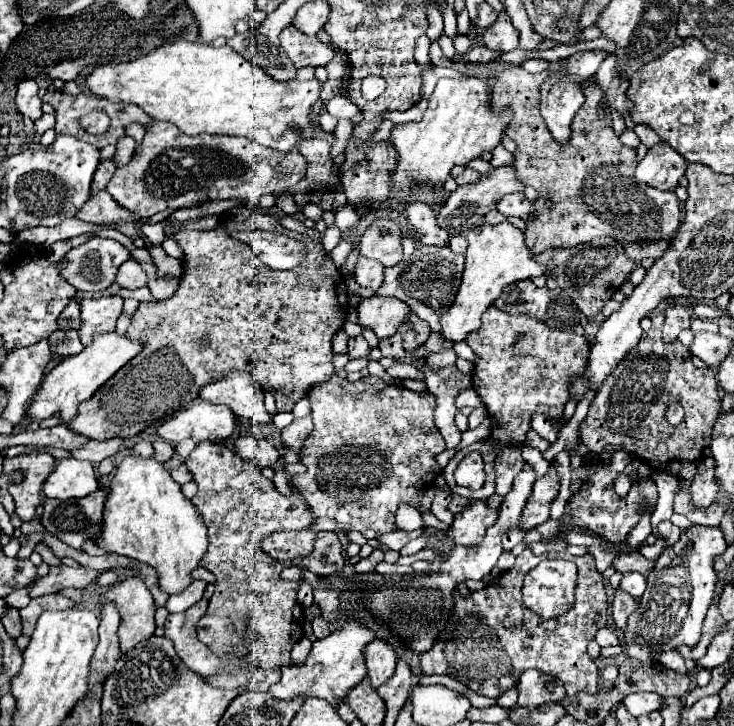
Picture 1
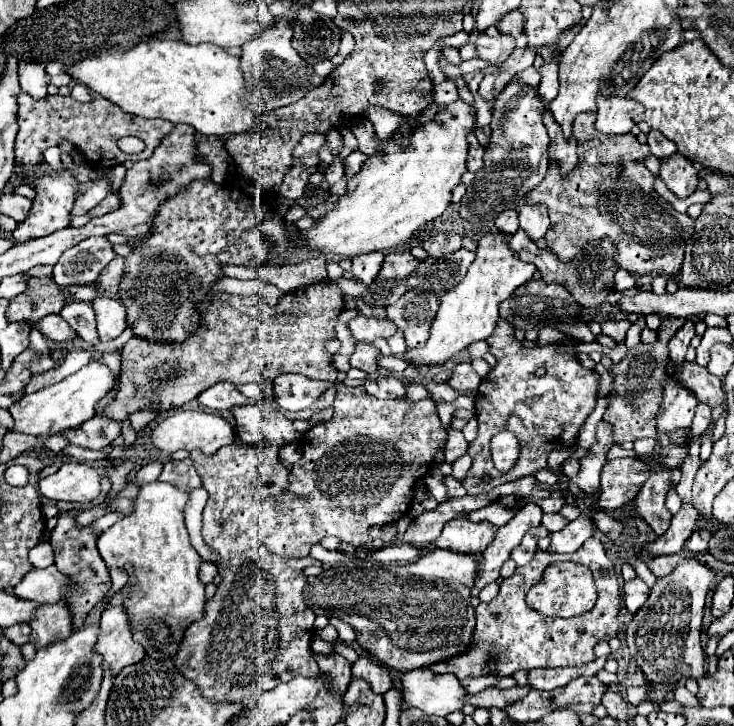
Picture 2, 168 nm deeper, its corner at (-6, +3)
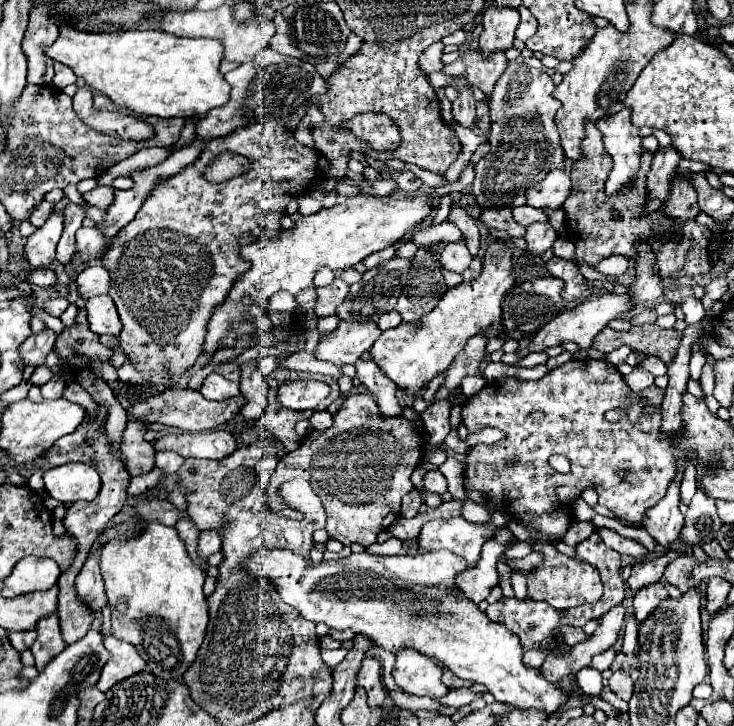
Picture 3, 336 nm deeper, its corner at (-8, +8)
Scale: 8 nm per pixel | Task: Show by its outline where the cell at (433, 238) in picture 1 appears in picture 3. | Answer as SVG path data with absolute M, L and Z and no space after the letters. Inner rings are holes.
M442 242L442 244L436 244L434 250L438 252L442 266L456 274L462 274L472 262L472 256L470 256L466 244L462 244L462 242Z

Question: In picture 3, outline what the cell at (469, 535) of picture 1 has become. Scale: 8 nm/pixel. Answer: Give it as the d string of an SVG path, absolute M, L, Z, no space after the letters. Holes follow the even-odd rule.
M494 512L494 518L488 526L470 524L462 516L450 520L430 520L420 530L418 546L428 552L446 548L456 556L462 556L468 562L468 568L472 568L480 558L482 544L492 536L494 528L506 526L508 520L510 518L506 518L506 514L500 512Z

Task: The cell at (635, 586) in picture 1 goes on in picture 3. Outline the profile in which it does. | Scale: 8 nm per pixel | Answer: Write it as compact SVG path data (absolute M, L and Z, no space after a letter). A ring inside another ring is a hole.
M654 584L654 586L646 586L642 590L636 592L634 596L634 612L636 612L636 618L638 622L644 622L658 606L662 600L666 600L670 594L666 592L664 584Z

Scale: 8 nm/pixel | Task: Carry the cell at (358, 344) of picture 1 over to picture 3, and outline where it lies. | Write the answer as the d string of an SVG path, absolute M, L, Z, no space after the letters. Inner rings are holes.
M358 360L356 370L358 370L358 380L374 394L374 400L378 402L380 414L388 416L388 418L400 416L402 408L396 400L398 388L394 386L394 382L390 382L372 360Z

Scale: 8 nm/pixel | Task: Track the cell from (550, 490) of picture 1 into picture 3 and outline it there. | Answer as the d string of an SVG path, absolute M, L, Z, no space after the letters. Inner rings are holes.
M502 528L496 538L488 540L482 546L482 554L480 560L474 568L464 570L462 574L458 574L456 578L456 588L464 592L464 596L474 602L480 604L482 600L486 600L486 596L490 594L490 590L498 584L498 570L496 564L502 556L502 552L506 550L508 540L512 538L512 532L508 528Z

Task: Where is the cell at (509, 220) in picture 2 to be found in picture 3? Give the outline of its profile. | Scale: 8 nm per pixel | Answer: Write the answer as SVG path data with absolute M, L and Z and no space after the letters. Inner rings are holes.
M518 206L518 208L512 208L512 214L514 214L514 220L522 226L530 226L532 222L548 222L548 214L544 210L536 210L536 208L530 208L530 206Z

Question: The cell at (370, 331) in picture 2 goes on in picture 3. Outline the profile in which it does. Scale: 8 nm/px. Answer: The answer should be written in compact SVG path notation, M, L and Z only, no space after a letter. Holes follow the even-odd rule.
M340 322L332 334L320 338L314 356L342 368L354 364L362 352L368 352L380 334L382 332L374 322Z

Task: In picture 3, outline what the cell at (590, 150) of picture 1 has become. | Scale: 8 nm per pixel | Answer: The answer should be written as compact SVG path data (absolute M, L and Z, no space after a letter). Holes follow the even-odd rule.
M586 122L586 138L582 142L582 160L576 160L572 164L570 176L572 176L572 192L566 198L562 210L566 212L566 230L572 242L576 244L576 262L586 262L588 266L596 266L602 258L608 258L610 254L622 254L630 260L634 260L634 244L638 240L652 242L654 254L658 264L654 266L654 272L660 278L680 278L680 276L706 276L714 268L714 260L708 252L708 246L712 242L712 234L706 226L694 224L694 222L678 222L670 220L662 212L652 212L648 216L642 216L642 208L646 204L646 174L652 164L652 154L642 152L642 166L638 170L638 178L634 180L636 186L628 192L608 198L604 194L604 182L610 174L613 166L610 154L606 154L602 144L602 134L596 130L596 124ZM612 210L620 212L620 220L612 218Z

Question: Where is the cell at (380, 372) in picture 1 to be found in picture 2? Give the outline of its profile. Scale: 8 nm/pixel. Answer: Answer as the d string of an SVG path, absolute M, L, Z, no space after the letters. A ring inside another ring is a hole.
M406 381L404 385L406 385L406 397L408 399L424 399L424 397L428 397L428 391L426 391L424 385L420 385L416 381Z

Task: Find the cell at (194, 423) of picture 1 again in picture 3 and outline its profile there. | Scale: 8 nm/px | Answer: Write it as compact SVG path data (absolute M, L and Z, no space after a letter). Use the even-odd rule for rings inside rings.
M224 430L182 432L178 436L166 434L154 442L156 450L172 450L182 458L208 458L222 460L236 450L234 436Z

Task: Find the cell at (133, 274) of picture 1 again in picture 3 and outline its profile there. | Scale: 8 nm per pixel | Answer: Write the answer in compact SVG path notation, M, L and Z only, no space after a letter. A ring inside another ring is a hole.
M90 264L88 268L84 268L76 278L80 298L88 300L92 296L108 294L108 288L110 288L108 278L110 278L108 270L102 264Z

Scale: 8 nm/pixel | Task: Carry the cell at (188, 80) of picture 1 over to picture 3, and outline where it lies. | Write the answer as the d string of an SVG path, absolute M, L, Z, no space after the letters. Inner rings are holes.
M66 24L60 26L58 40L46 48L46 54L64 66L70 66L78 78L102 94L114 104L130 108L136 114L148 114L158 118L174 116L204 116L216 106L224 106L230 94L230 86L220 74L222 44L212 38L178 38L162 30L126 30L126 32L78 32Z

